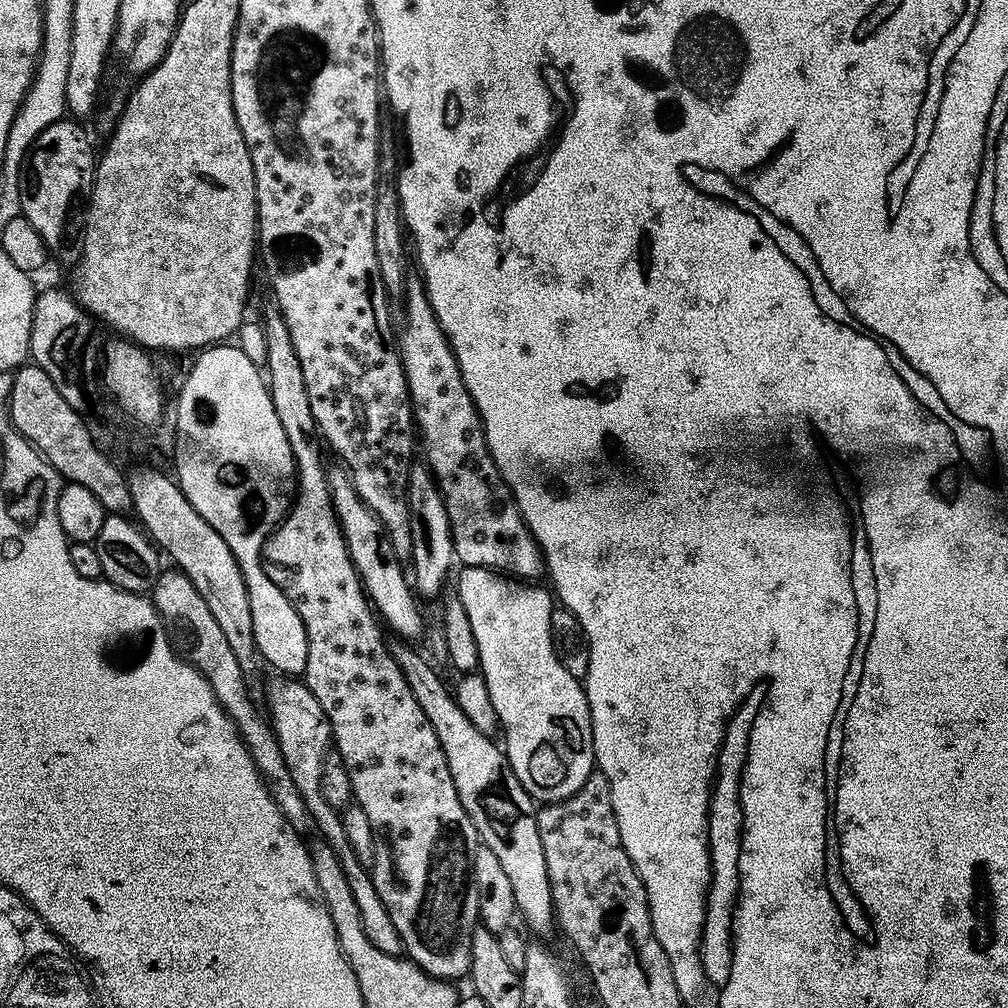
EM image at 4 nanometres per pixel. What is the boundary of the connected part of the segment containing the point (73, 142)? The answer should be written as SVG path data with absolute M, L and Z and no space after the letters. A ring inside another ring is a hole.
M72 118L55 120L46 126L29 148L20 172L21 213L49 246L55 246L64 232L72 199L83 188L91 189L96 175L98 152L92 149L92 140L83 126Z

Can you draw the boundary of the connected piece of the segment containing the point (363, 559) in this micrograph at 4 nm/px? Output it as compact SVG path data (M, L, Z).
M336 466L336 469L328 472L328 485L352 565L356 567L356 573L359 574L360 582L364 585L365 593L379 619L389 629L392 627L396 631L395 635L405 642L415 642L420 635L421 639L426 632L424 616L419 608L421 605L409 577L404 577L404 566L394 554L394 546L388 541L382 522L368 509L366 502L358 498L352 479L343 467Z

